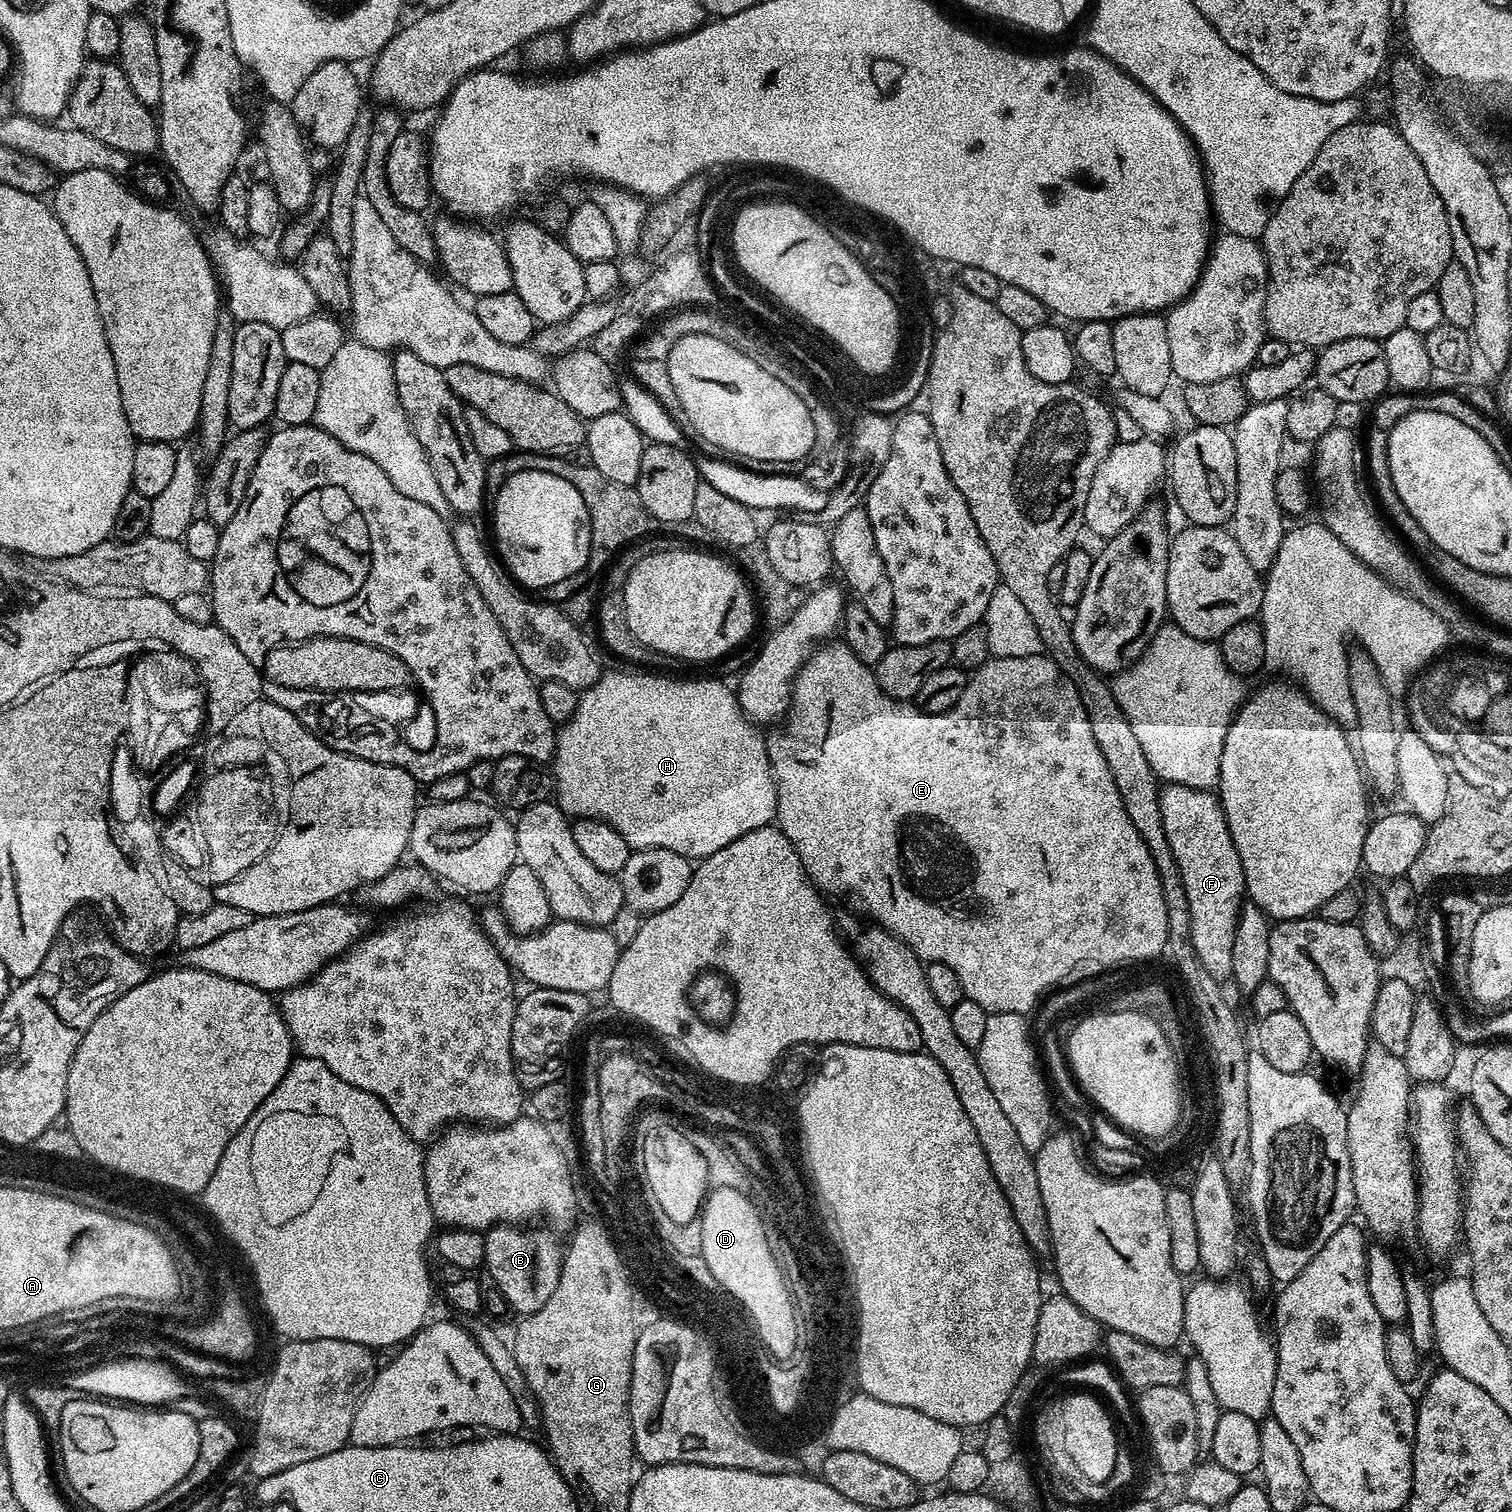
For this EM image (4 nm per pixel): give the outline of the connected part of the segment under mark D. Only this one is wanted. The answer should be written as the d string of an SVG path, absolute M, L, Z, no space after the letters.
M712 1188L707 1193L702 1205L702 1215L699 1217L702 1228L701 1256L714 1274L714 1278L729 1292L742 1307L751 1310L755 1320L760 1320L760 1333L763 1333L770 1324L776 1324L784 1312L789 1312L788 1296L784 1296L784 1284L780 1284L780 1272L776 1272L776 1264L772 1264L770 1246L767 1244L766 1234L763 1233L762 1222L755 1206L747 1195L738 1194L738 1190L729 1188Z

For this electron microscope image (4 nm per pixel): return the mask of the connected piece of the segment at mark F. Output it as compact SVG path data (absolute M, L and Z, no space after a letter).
M1165 783L1160 790L1160 805L1162 826L1166 826L1166 838L1170 838L1170 850L1174 850L1178 870L1182 870L1182 886L1186 886L1186 898L1190 898L1190 930L1194 950L1202 966L1206 966L1207 972L1214 979L1221 982L1231 981L1234 966L1234 930L1238 926L1246 889L1242 874L1242 858L1238 858L1238 850L1234 850L1234 838L1230 838L1226 814L1220 804L1219 795L1207 788Z

